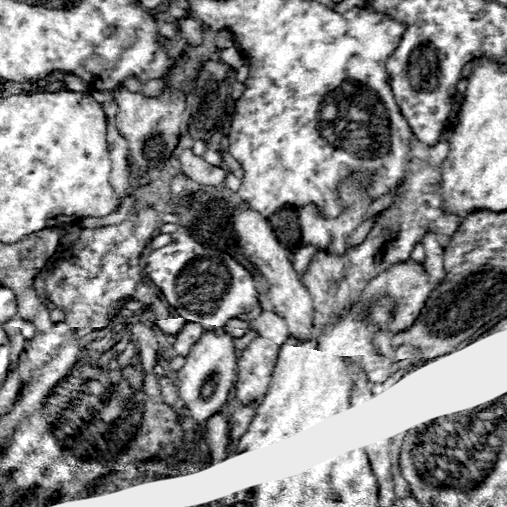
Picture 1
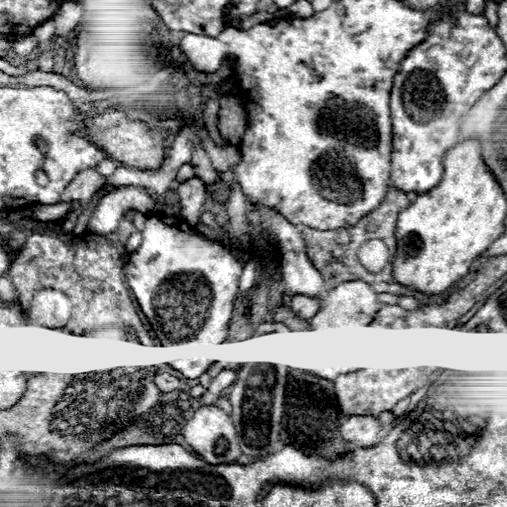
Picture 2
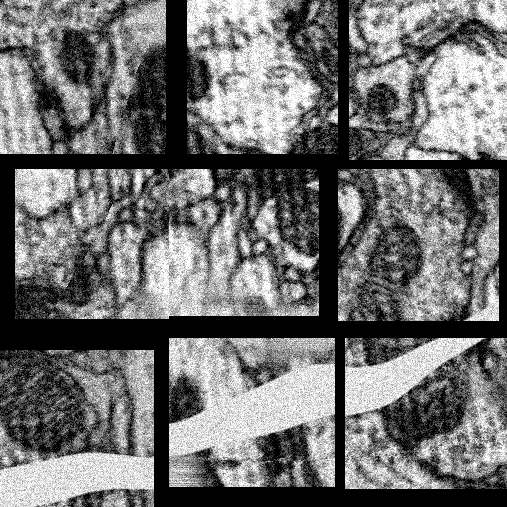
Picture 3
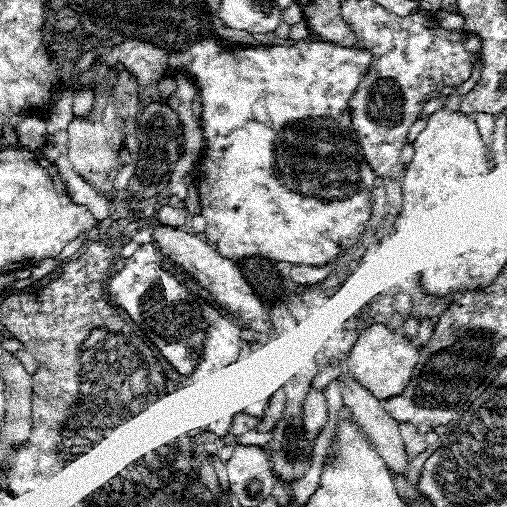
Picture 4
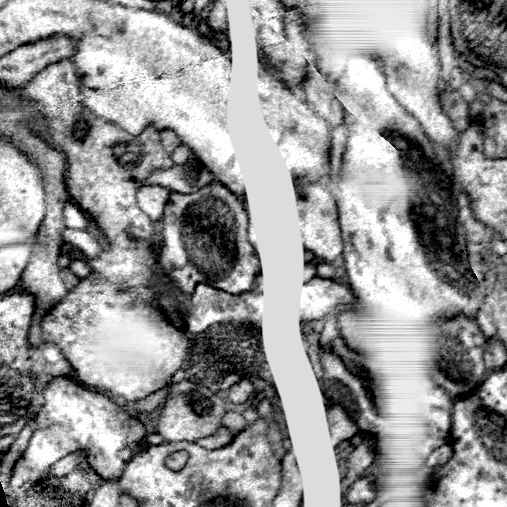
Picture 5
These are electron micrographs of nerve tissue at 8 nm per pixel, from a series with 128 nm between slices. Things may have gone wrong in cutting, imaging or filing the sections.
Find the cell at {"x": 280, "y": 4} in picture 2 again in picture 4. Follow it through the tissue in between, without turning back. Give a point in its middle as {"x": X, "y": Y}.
{"x": 249, "y": 8}

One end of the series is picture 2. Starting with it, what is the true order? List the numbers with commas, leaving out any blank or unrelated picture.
2, 4, 1, 3, 5

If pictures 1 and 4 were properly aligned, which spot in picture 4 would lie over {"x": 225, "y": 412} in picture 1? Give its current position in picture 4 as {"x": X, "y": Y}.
{"x": 280, "y": 499}

